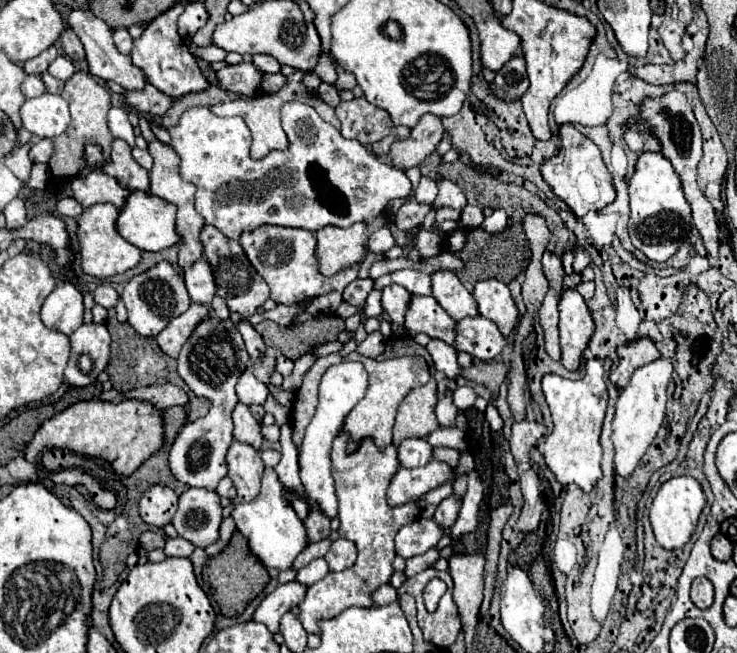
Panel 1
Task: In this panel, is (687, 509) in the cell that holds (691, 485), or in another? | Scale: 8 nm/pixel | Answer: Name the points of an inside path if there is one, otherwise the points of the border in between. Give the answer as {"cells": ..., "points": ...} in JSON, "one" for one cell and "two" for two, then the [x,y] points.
{"cells":"one","points":[[690,506]]}

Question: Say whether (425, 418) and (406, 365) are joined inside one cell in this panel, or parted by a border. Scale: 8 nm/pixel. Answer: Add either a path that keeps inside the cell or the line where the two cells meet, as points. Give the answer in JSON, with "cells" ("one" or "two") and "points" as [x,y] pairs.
{"cells":"two","points":[[392,443],[392,431],[399,406],[411,390],[426,385],[433,376]]}

